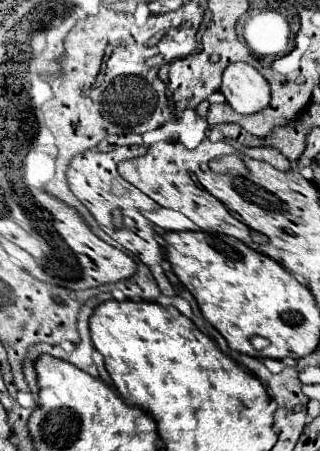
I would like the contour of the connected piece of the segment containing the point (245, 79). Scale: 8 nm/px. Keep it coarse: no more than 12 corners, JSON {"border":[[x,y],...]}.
{"border":[[248,63],[224,71],[220,91],[236,113],[270,105],[268,81]]}

